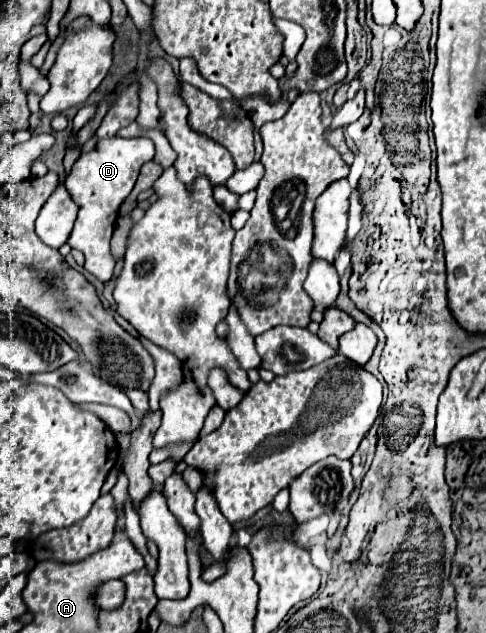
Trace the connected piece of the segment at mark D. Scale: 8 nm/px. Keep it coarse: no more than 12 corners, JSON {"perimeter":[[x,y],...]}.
{"perimeter":[[150,138],[98,140],[64,186],[78,204],[68,244],[108,282],[118,208]]}

